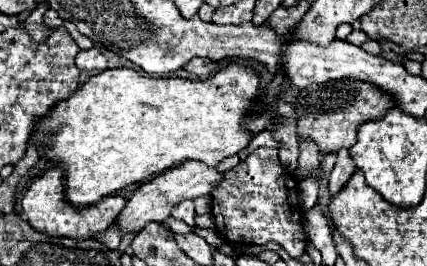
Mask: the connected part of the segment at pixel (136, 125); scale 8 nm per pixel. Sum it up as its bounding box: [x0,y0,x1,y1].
[32,64,276,208]

